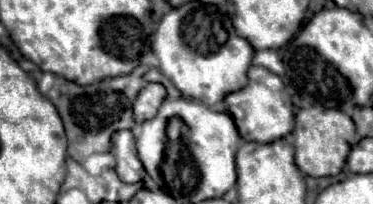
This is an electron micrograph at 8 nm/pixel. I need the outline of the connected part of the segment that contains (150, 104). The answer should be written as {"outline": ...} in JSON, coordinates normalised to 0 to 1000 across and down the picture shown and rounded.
{"outline":[[[394,412],[373,471],[362,480],[357,500],[357,569],[362,569],[362,598],[389,598],[399,578],[416,578],[421,569],[421,539],[432,520],[432,500],[442,490],[442,431],[432,412]]]}

